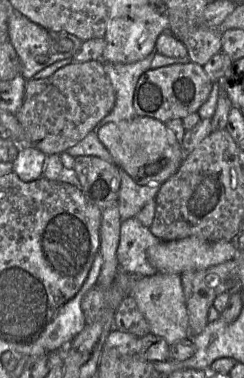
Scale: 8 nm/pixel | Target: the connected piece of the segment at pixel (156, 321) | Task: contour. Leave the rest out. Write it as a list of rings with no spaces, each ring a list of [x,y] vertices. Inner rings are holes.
[[[157,273],[139,278],[130,295],[148,321],[151,333],[163,337],[169,345],[190,336],[189,316],[180,274]]]

